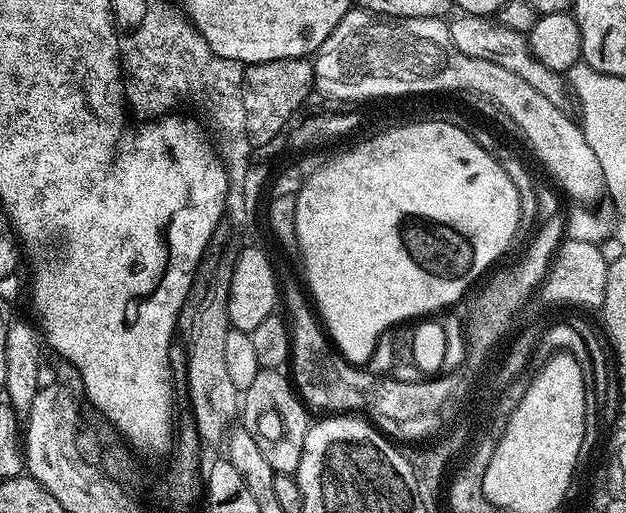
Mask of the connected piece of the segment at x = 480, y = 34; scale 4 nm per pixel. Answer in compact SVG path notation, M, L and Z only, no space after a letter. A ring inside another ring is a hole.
M457 15L456 21L448 24L450 38L454 38L454 46L462 50L462 54L470 54L470 58L486 58L490 62L498 62L498 66L506 66L506 70L514 70L518 78L526 78L538 94L543 94L554 106L564 108L570 92L566 87L566 80L561 73L550 70L538 62L538 58L528 45L527 35L508 29L504 24L493 22L487 16ZM493 22L493 24L491 24Z

